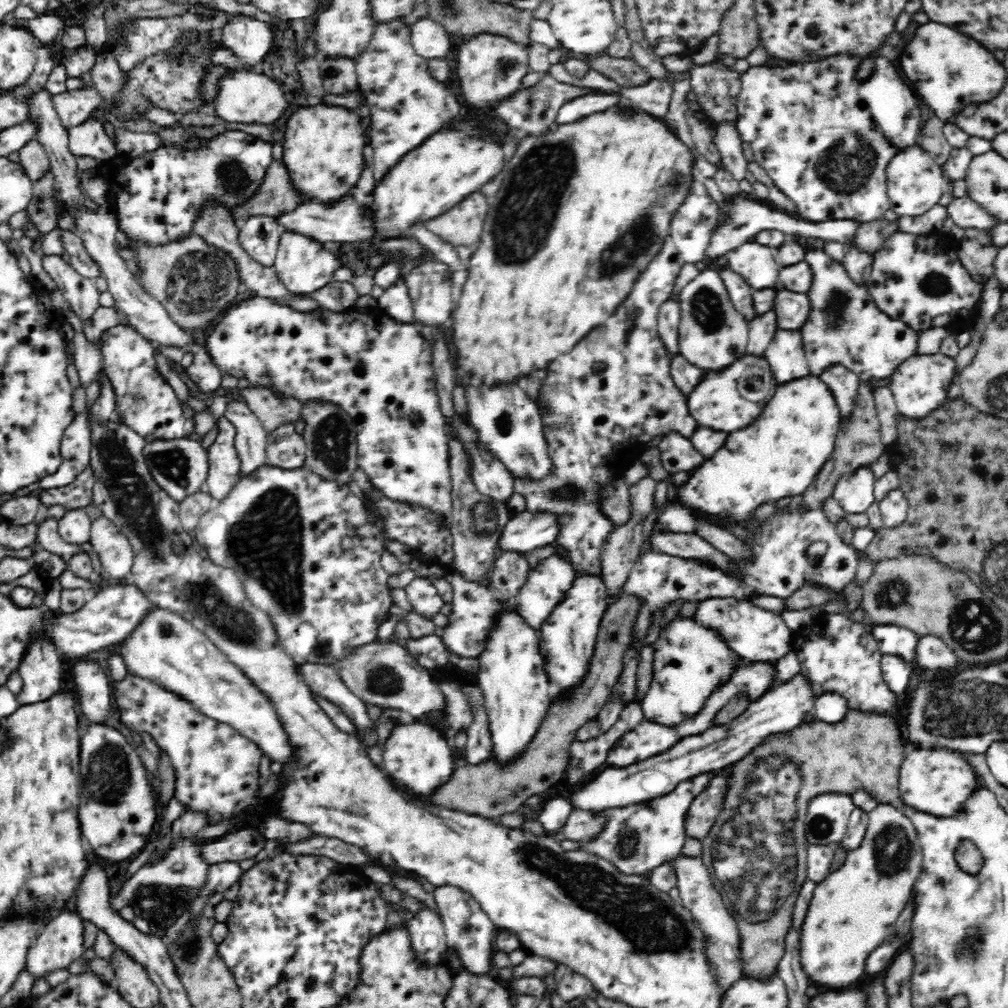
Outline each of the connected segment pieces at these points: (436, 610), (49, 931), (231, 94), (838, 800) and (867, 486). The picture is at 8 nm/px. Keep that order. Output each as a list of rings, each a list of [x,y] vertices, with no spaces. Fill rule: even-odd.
[[[426,576],[414,578],[404,590],[413,610],[429,619],[438,616],[442,612],[442,606],[447,603]]]
[[[69,908],[66,912],[56,914],[44,924],[27,952],[25,969],[30,976],[38,979],[52,970],[68,967],[86,950],[84,948],[84,919],[75,909]]]
[[[239,69],[230,78],[224,78],[220,84],[220,96],[216,104],[216,116],[226,122],[241,122],[244,124],[270,124],[278,120],[284,112],[284,91],[280,85],[269,76],[256,73],[254,70]]]
[[[822,794],[812,798],[804,819],[806,840],[816,846],[840,843],[854,808],[851,795]]]
[[[868,465],[844,474],[836,483],[831,500],[835,500],[848,514],[864,514],[872,504],[876,504],[876,479],[874,470]]]

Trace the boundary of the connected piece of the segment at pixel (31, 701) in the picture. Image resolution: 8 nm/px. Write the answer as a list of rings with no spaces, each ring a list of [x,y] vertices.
[[[33,643],[18,670],[23,679],[23,690],[17,695],[18,705],[38,705],[59,694],[65,663],[51,643]]]

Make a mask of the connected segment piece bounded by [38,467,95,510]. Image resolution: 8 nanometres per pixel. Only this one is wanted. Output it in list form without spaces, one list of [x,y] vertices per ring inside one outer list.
[[[89,467],[86,471],[76,475],[70,484],[43,489],[38,497],[43,507],[63,506],[66,510],[88,508],[91,504],[94,481],[94,473]]]

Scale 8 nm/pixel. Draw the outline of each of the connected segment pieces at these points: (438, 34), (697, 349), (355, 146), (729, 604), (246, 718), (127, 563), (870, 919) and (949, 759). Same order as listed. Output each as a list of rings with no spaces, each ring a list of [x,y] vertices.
[[[427,16],[409,26],[411,43],[418,55],[431,59],[442,58],[450,50],[450,33],[435,20]]]
[[[716,270],[700,272],[680,291],[678,303],[681,310],[678,345],[690,364],[698,368],[718,370],[730,366],[746,354],[749,324],[736,310],[720,274]]]
[[[313,102],[310,108],[300,108],[288,120],[284,134],[284,156],[281,162],[285,165],[292,186],[304,196],[306,202],[320,204],[338,204],[346,198],[352,188],[356,188],[360,174],[364,170],[362,148],[367,144],[364,139],[362,118],[355,110],[329,106]]]
[[[712,597],[697,601],[691,619],[720,638],[730,652],[749,661],[770,661],[793,649],[796,633],[786,625],[781,615],[736,597]]]
[[[154,605],[144,618],[132,629],[120,646],[120,654],[125,668],[132,676],[145,679],[171,693],[182,701],[194,706],[200,713],[229,725],[240,735],[250,738],[273,761],[286,764],[291,757],[288,737],[285,736],[276,709],[261,695],[257,687],[241,672],[240,668],[230,663],[223,652],[200,629],[194,628],[180,613],[172,612]]]
[[[106,517],[93,518],[90,543],[98,553],[103,570],[112,579],[129,580],[133,563],[133,548],[124,533]]]
[[[880,804],[869,813],[869,822],[867,826],[866,834],[859,844],[858,847],[849,851],[844,864],[840,868],[833,870],[826,878],[823,878],[820,882],[815,883],[815,887],[809,900],[809,905],[805,910],[804,920],[802,921],[800,928],[800,956],[802,956],[802,968],[810,980],[811,985],[817,986],[821,991],[843,991],[846,988],[856,987],[859,984],[864,984],[867,981],[867,960],[868,956],[872,952],[879,948],[884,940],[887,940],[887,936],[892,934],[894,931],[894,926],[896,920],[900,916],[904,906],[906,906],[906,901],[910,898],[913,893],[916,881],[919,879],[920,871],[922,870],[923,862],[923,852],[921,849],[920,839],[918,836],[918,831],[914,826],[914,823],[905,816],[902,809],[897,808],[897,806],[892,806],[892,804]]]
[[[939,748],[908,752],[904,756],[898,776],[898,790],[903,804],[911,807],[913,811],[928,812],[938,817],[953,816],[978,785],[978,778],[965,760]]]

